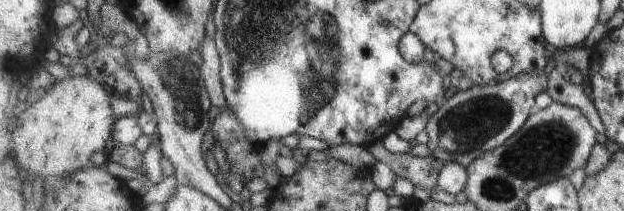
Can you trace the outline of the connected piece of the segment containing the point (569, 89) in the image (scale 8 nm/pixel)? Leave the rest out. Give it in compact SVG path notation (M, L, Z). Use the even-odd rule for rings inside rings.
M552 66L547 75L548 83L546 83L545 91L548 96L556 102L582 109L584 115L588 117L588 121L592 123L592 127L596 129L596 132L605 134L601 116L593 101L590 101L588 95L584 93L584 85L580 83L574 84L570 80L564 79L563 70L559 66Z

